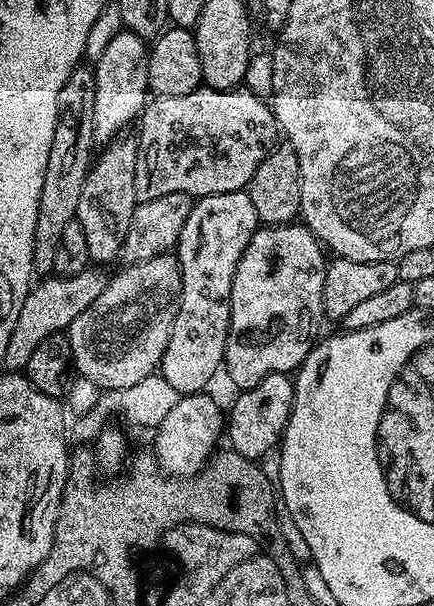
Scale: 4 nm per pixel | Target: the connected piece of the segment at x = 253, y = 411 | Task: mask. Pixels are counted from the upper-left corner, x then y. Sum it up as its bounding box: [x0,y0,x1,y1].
[226,372,295,461]

